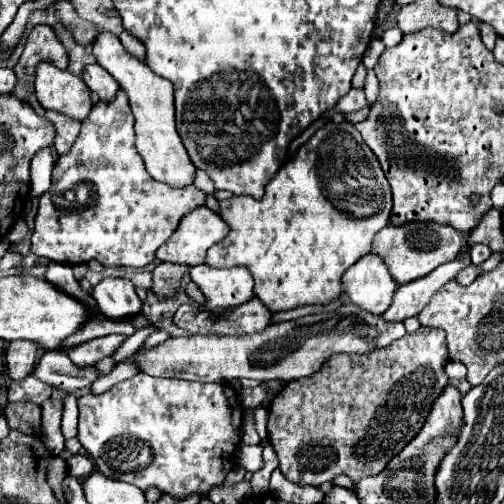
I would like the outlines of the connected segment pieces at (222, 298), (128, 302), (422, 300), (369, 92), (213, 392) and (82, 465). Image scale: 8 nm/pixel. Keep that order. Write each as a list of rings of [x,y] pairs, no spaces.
[[[202,263],[190,269],[190,277],[206,295],[206,309],[236,307],[254,297],[254,281],[250,271],[242,265],[232,269],[214,269]]]
[[[106,277],[102,279],[90,293],[102,315],[110,319],[120,319],[134,315],[142,309],[142,301],[138,299],[132,281],[120,277]]]
[[[466,253],[464,259],[454,259],[450,263],[440,265],[430,275],[416,279],[412,283],[400,285],[394,293],[394,301],[386,313],[382,313],[382,319],[386,321],[404,321],[408,317],[414,317],[422,311],[422,307],[430,301],[430,297],[448,281],[456,277],[460,269],[464,269],[470,263],[470,257]]]
[[[370,69],[370,71],[368,71],[368,75],[366,75],[364,93],[366,93],[366,97],[368,97],[368,103],[370,103],[370,105],[372,105],[372,103],[376,101],[376,97],[378,97],[378,79],[376,79],[376,75],[374,75],[374,71],[372,71],[372,69]]]
[[[144,373],[134,375],[132,379],[126,379],[122,383],[116,383],[110,391],[106,391],[104,395],[84,395],[78,399],[78,407],[80,407],[80,421],[78,421],[78,439],[82,443],[82,447],[90,453],[90,457],[96,463],[96,469],[100,473],[104,473],[110,479],[116,481],[126,481],[132,485],[138,485],[140,489],[148,489],[148,487],[158,487],[164,493],[170,493],[174,497],[186,497],[190,493],[208,493],[214,485],[220,485],[226,477],[226,473],[234,467],[234,453],[236,447],[240,445],[240,427],[242,427],[242,405],[240,405],[240,397],[236,393],[236,389],[230,383],[198,383],[198,381],[184,381],[184,379],[160,379],[160,377],[150,377]]]
[[[74,455],[74,457],[68,459],[68,475],[84,481],[92,471],[94,471],[94,463],[92,463],[90,457]]]

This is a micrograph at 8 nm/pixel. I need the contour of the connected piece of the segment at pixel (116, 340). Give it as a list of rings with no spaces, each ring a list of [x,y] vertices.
[[[106,335],[106,337],[98,337],[98,339],[92,339],[88,343],[82,343],[82,345],[76,345],[76,347],[70,347],[68,349],[68,357],[76,363],[76,365],[96,365],[100,359],[104,359],[106,355],[112,355],[120,343],[124,341],[122,335]]]

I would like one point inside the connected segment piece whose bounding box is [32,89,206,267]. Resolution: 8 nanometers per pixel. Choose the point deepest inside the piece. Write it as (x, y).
(102, 205)

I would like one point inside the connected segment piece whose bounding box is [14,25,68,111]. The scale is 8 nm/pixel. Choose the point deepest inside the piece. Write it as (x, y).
(42, 45)

